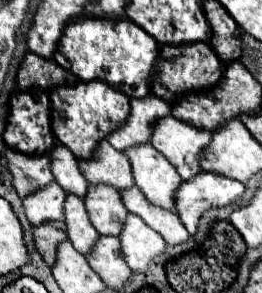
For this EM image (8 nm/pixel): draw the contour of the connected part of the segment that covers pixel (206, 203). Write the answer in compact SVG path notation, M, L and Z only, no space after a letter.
M200 171L192 179L182 181L180 187L176 189L174 193L176 213L182 225L188 229L188 233L194 235L198 219L202 217L204 211L232 203L244 191L246 187L236 179L210 171Z

